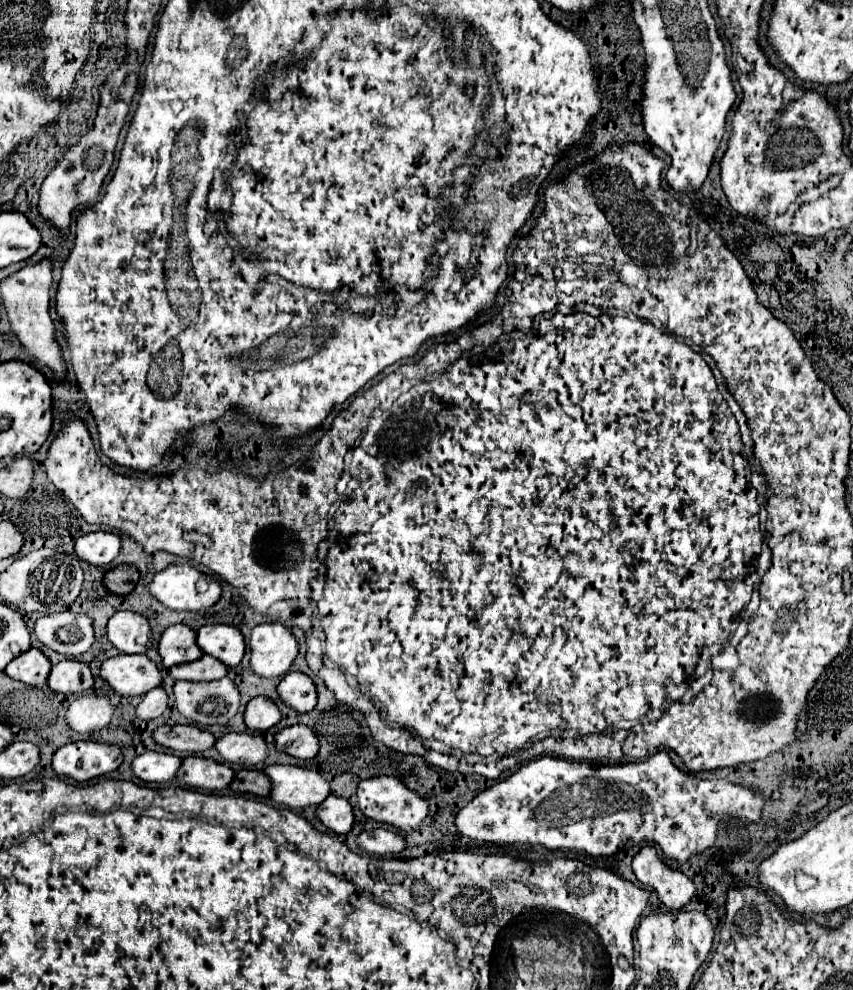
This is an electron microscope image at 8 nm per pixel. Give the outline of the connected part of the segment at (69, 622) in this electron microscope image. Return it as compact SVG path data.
M54 612L36 622L36 638L50 650L78 658L94 644L94 626L88 614Z

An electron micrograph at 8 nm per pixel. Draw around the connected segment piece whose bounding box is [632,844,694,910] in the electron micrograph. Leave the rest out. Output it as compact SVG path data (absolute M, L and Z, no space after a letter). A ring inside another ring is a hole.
M652 844L640 848L632 860L632 870L638 882L654 888L660 902L670 910L684 908L694 896L694 882L682 872L674 872L668 864L664 864Z

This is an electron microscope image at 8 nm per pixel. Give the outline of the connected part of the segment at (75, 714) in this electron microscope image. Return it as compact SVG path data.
M86 694L76 698L68 708L68 726L76 732L96 732L110 724L114 716L114 706L110 696Z

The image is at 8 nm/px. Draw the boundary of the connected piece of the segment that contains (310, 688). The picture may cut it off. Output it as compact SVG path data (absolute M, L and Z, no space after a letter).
M288 672L278 684L280 698L296 712L310 712L316 706L316 686L304 672Z

